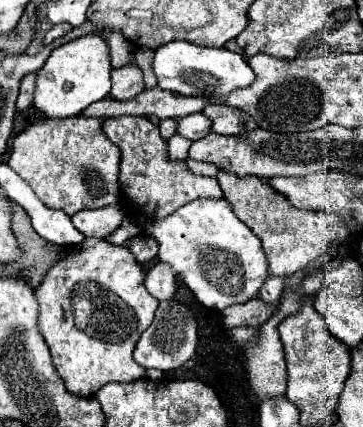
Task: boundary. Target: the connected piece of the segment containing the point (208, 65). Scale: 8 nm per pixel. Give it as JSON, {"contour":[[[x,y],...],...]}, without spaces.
{"contour":[[[171,41],[167,45],[161,45],[153,57],[153,71],[157,75],[157,85],[161,89],[179,95],[205,95],[215,99],[225,97],[233,89],[247,87],[249,81],[255,79],[255,73],[247,65],[243,55],[229,51],[225,47],[211,49],[187,41]]]}

